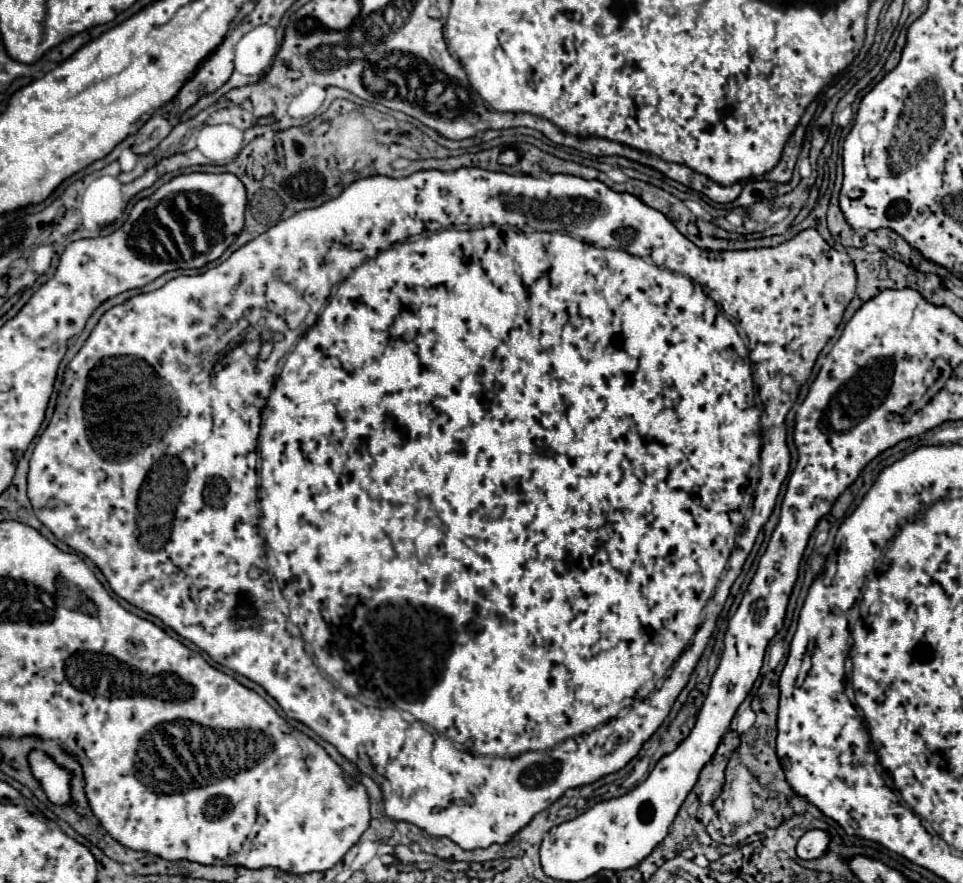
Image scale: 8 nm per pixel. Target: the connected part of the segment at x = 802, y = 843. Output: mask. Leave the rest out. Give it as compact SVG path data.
M812 829L800 837L796 853L800 859L818 859L826 853L828 841L830 841L830 835L826 831Z

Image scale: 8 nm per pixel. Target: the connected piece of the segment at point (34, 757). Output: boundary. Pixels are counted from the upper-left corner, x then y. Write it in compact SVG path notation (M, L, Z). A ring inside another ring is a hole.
M32 751L30 757L30 767L34 777L42 783L48 799L56 805L66 805L70 803L70 771L60 769L46 753Z

